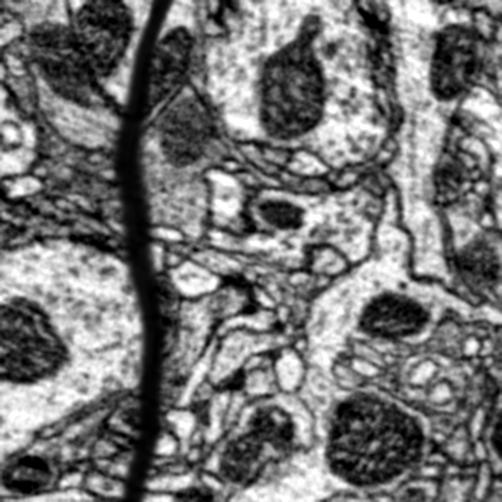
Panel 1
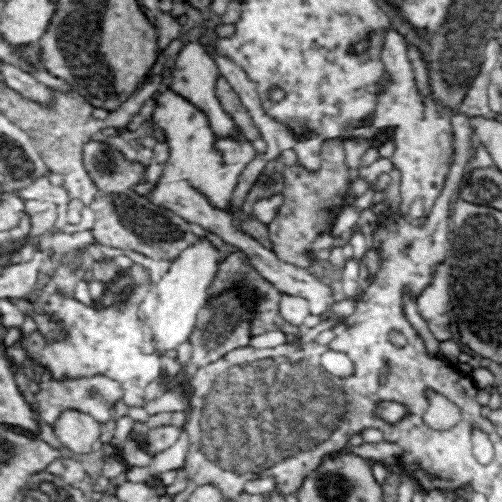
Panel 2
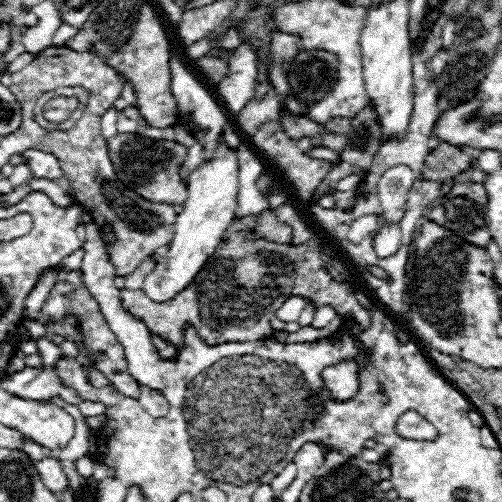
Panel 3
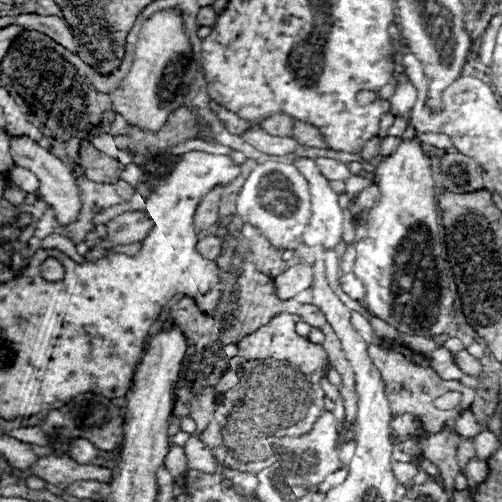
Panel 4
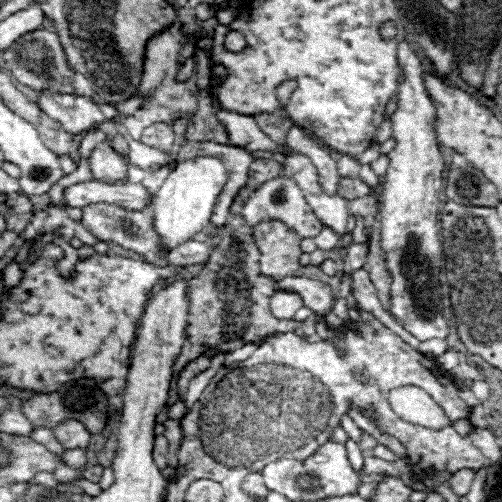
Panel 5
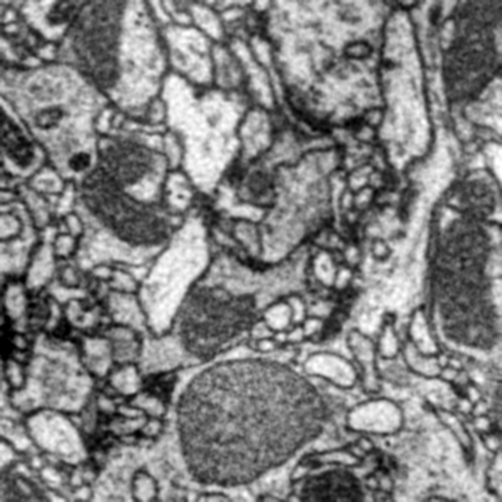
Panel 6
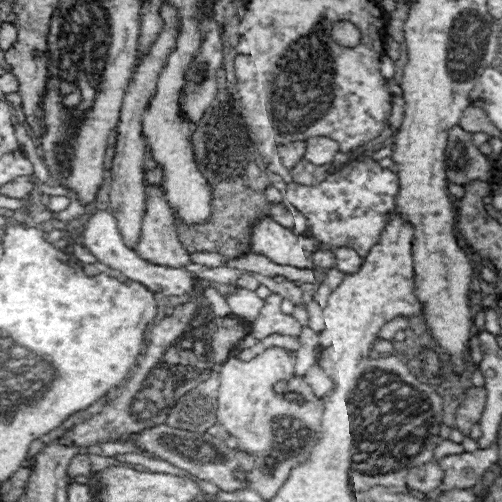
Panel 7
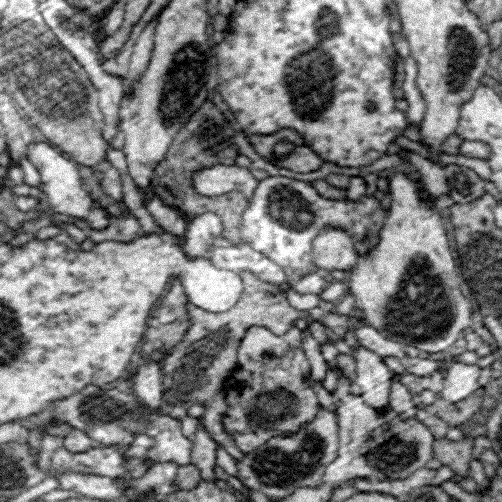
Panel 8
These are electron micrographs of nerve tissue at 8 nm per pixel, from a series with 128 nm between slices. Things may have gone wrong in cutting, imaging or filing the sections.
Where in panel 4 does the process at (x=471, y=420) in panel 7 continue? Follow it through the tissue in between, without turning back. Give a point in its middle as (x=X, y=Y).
(x=442, y=450)

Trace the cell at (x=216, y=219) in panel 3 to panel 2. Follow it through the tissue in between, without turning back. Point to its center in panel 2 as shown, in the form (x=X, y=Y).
(x=179, y=295)

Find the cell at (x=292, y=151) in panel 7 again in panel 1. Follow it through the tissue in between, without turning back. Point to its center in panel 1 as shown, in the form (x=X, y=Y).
(x=279, y=157)

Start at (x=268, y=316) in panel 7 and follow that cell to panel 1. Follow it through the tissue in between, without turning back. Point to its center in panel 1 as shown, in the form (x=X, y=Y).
(x=261, y=322)

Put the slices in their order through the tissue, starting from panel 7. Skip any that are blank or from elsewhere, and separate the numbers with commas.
7, 1, 8, 4, 5, 2, 6, 3

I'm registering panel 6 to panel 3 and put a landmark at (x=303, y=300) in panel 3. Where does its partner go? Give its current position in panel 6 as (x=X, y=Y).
(x=288, y=310)

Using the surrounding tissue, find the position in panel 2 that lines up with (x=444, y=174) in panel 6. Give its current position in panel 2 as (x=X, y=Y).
(x=457, y=171)

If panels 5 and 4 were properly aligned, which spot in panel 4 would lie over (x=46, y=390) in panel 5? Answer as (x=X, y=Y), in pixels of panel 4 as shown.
(x=51, y=401)

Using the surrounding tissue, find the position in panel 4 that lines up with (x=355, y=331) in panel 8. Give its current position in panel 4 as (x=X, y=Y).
(x=350, y=320)

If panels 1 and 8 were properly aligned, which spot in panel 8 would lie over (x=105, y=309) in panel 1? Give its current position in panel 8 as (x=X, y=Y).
(x=73, y=306)

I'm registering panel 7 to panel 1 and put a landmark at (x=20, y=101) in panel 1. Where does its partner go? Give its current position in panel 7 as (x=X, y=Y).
(x=3, y=116)

